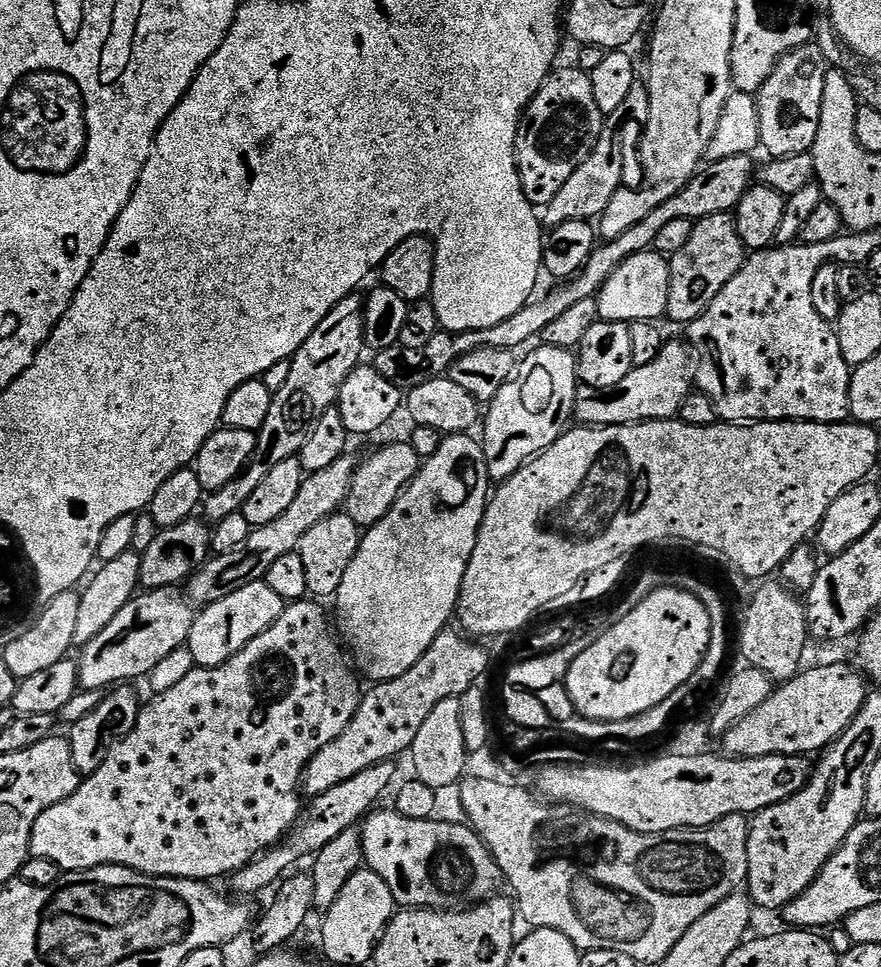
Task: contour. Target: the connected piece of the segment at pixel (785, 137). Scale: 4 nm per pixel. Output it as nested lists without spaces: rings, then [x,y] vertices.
[[[809,42],[787,52],[776,63],[775,70],[762,86],[762,90],[755,93],[760,119],[760,142],[763,151],[769,152],[769,157],[783,158],[811,152],[814,138],[818,138],[818,118],[822,114],[822,90],[826,86],[826,74],[829,70],[830,65],[822,50],[814,42]]]

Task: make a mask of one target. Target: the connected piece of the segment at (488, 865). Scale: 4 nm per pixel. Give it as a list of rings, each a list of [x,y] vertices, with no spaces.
[[[395,810],[380,811],[369,812],[362,824],[364,864],[390,886],[390,894],[401,909],[460,910],[497,895],[496,887],[502,884],[500,867],[467,823],[451,824],[436,818],[408,820]]]

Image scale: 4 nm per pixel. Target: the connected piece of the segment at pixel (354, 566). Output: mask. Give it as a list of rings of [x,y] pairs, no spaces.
[[[448,434],[441,439],[438,450],[421,463],[420,471],[394,506],[390,506],[386,518],[361,535],[354,562],[346,566],[342,586],[338,586],[334,597],[334,624],[338,632],[340,627],[339,635],[352,643],[352,652],[360,663],[359,671],[364,671],[372,682],[396,680],[406,674],[406,670],[426,654],[430,642],[449,627],[448,619],[451,616],[453,619],[457,611],[462,578],[470,554],[474,554],[478,530],[490,499],[484,446],[474,437],[472,434]]]

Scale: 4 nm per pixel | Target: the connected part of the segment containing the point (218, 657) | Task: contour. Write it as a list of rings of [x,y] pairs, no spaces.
[[[263,580],[250,582],[250,586],[242,586],[233,592],[225,592],[222,598],[218,598],[212,604],[205,604],[193,615],[190,634],[186,647],[190,654],[194,654],[194,662],[197,668],[217,668],[238,650],[242,650],[258,634],[265,632],[284,613],[286,601],[278,598],[274,590]]]

